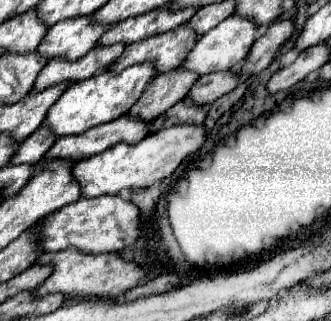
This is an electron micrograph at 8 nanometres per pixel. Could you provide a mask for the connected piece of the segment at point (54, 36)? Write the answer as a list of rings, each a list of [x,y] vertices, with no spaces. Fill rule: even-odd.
[[[76,16],[76,20],[62,20],[60,24],[54,24],[48,30],[48,34],[38,46],[38,52],[48,60],[56,56],[76,60],[78,56],[90,52],[108,28],[110,26],[94,24],[90,16]]]

